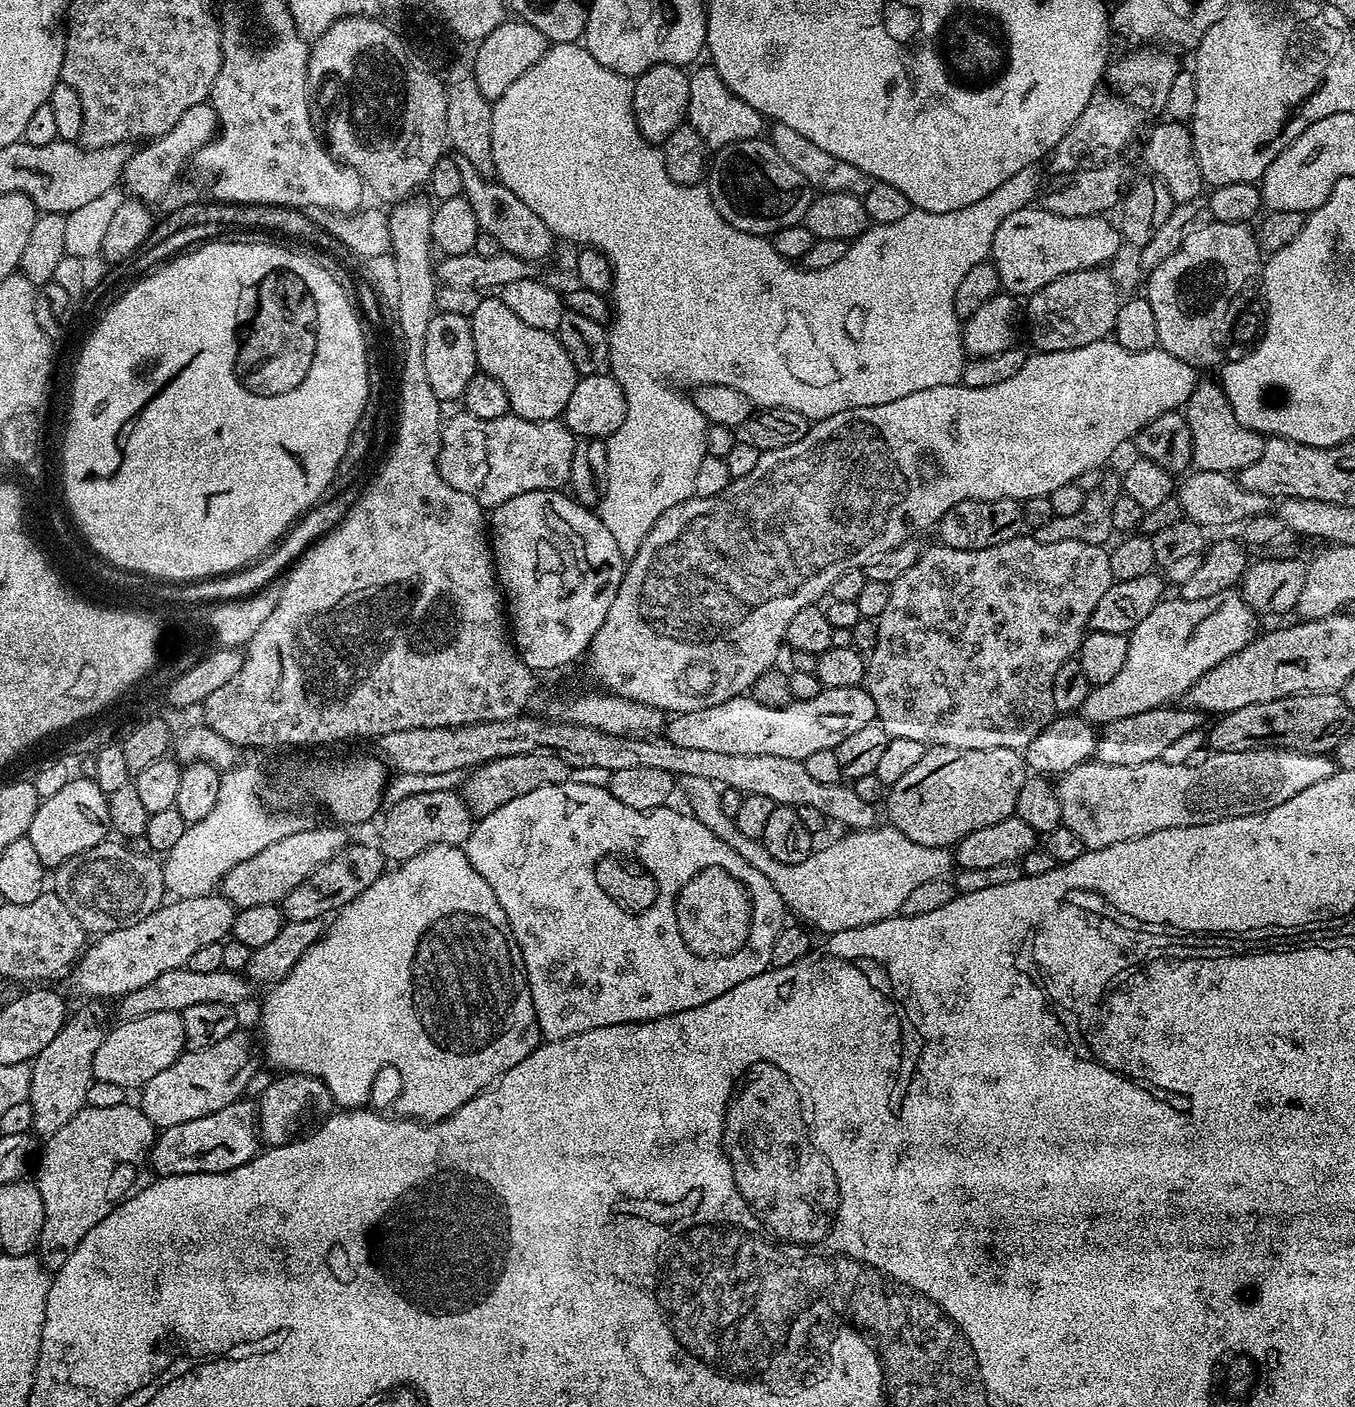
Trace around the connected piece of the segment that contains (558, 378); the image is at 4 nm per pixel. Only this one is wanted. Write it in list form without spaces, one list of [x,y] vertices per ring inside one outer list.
[[[496,294],[481,298],[470,319],[477,369],[502,382],[510,398],[511,415],[527,420],[560,420],[570,394],[574,394],[578,373],[559,336],[522,322]]]

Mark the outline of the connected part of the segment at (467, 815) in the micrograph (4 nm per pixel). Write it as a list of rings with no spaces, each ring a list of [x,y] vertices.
[[[434,790],[426,794],[414,794],[410,798],[402,798],[402,802],[391,805],[387,809],[389,812],[383,813],[384,825],[380,828],[380,840],[378,847],[384,854],[385,861],[403,862],[430,850],[434,846],[451,844],[453,846],[462,846],[470,838],[474,817],[472,811],[468,808],[468,803],[464,801],[463,795],[459,791],[453,790]]]

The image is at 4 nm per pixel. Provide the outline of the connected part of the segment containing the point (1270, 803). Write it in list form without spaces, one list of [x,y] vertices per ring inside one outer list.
[[[1251,748],[1233,752],[1212,752],[1198,766],[1167,764],[1164,759],[1146,762],[1142,766],[1106,766],[1089,762],[1074,766],[1055,781],[1058,806],[1062,806],[1062,824],[1082,840],[1085,849],[1114,846],[1114,842],[1126,842],[1154,834],[1163,828],[1206,826],[1210,822],[1242,818],[1250,814],[1262,814],[1282,806],[1294,794],[1302,794],[1314,782],[1330,778],[1338,765],[1331,755],[1323,752],[1299,752],[1293,748]]]

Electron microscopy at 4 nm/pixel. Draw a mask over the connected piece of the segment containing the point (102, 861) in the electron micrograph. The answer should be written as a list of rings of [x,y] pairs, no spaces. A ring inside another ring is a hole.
[[[116,838],[98,842],[98,846],[90,846],[90,850],[74,854],[74,858],[55,868],[55,894],[62,898],[62,902],[66,902],[70,914],[78,918],[85,933],[103,934],[134,926],[166,900],[161,861],[148,856],[135,852],[132,846]]]

